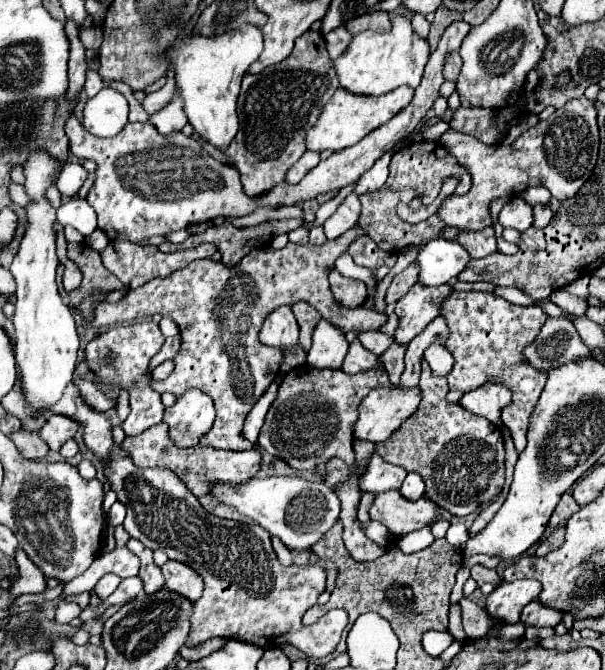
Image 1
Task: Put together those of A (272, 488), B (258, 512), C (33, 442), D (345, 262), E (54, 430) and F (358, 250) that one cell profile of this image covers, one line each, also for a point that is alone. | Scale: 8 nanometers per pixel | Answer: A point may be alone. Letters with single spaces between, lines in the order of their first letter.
A B
C
D
E
F

